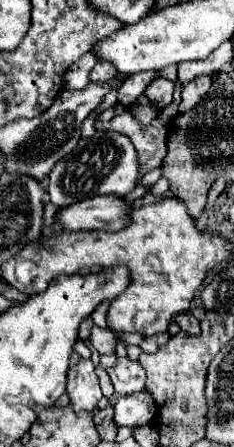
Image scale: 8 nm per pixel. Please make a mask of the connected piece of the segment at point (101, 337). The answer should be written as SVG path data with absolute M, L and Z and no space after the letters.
M92 327L92 347L94 347L100 355L116 353L116 333L112 333L112 331L108 331L108 329Z

